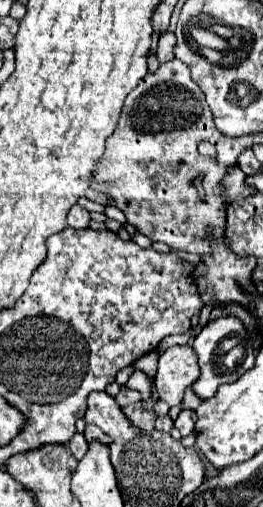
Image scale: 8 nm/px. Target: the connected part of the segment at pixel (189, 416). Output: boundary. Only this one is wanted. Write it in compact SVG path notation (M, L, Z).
M181 411L175 419L175 427L179 429L181 437L187 437L195 429L195 411Z

